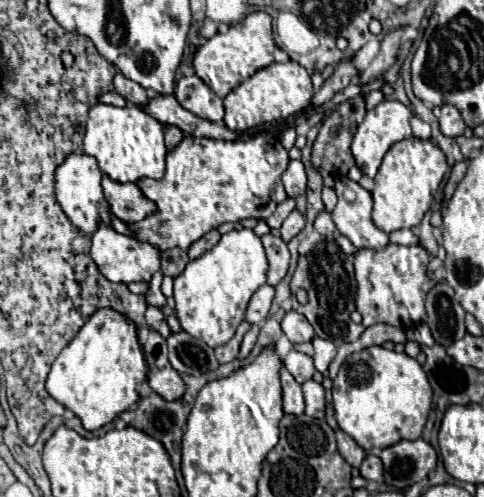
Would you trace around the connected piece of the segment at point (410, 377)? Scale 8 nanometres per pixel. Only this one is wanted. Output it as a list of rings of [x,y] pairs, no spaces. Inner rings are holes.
[[[368,347],[358,353],[346,357],[344,365],[334,379],[334,411],[338,419],[338,427],[350,435],[364,451],[376,451],[390,445],[396,445],[402,439],[418,439],[426,425],[430,407],[432,407],[432,387],[426,379],[426,373],[418,365],[416,359],[408,357],[406,353],[396,353],[384,347]]]

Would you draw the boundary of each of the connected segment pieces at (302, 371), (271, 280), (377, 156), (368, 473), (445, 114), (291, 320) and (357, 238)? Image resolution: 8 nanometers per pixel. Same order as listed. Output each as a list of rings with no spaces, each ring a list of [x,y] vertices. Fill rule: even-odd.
[[[292,349],[290,353],[288,353],[288,357],[284,359],[284,365],[286,365],[286,369],[294,375],[294,379],[298,381],[298,383],[304,383],[304,381],[308,381],[308,379],[312,379],[312,375],[314,375],[314,363],[312,363],[312,357],[310,355],[304,355],[304,353],[300,353],[300,351],[296,351],[296,349]]]
[[[264,235],[262,237],[262,243],[264,243],[264,249],[266,249],[266,255],[268,255],[268,263],[270,263],[270,269],[268,269],[268,285],[278,285],[286,271],[288,271],[288,265],[290,265],[290,251],[284,243],[284,239],[276,237],[276,235]]]
[[[384,99],[382,103],[378,103],[372,111],[366,113],[366,119],[360,123],[354,141],[352,141],[352,155],[356,159],[356,165],[362,169],[362,173],[366,173],[368,177],[374,177],[384,153],[398,141],[412,137],[412,127],[410,127],[410,119],[412,119],[412,109],[406,107],[404,103],[396,101],[396,99]]]
[[[368,453],[366,459],[364,459],[362,465],[360,465],[360,475],[362,475],[364,479],[382,481],[382,461],[380,461],[376,455]]]
[[[448,103],[440,107],[440,117],[438,117],[438,121],[440,121],[440,131],[442,131],[446,137],[458,137],[458,135],[462,135],[464,127],[466,127],[460,111],[458,111],[454,105],[448,105]]]
[[[296,311],[286,313],[286,317],[282,319],[282,331],[290,339],[290,343],[304,343],[304,341],[312,341],[314,337],[312,325],[304,319],[304,315]]]
[[[338,177],[334,189],[338,195],[338,205],[332,211],[336,229],[358,249],[384,249],[388,235],[372,223],[372,195],[348,177]]]

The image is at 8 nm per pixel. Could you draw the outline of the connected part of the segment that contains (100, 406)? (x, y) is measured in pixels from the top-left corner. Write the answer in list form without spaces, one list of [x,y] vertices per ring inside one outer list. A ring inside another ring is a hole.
[[[104,307],[104,309],[98,309],[84,323],[84,327],[76,333],[76,337],[56,357],[56,361],[52,363],[52,369],[48,373],[48,379],[46,379],[46,389],[58,403],[62,403],[66,409],[74,411],[76,417],[80,417],[84,429],[96,431],[102,425],[114,421],[120,413],[128,411],[134,403],[138,403],[138,399],[140,399],[138,387],[144,381],[148,381],[148,361],[144,359],[144,353],[140,349],[136,325],[126,315],[120,315],[116,309]]]

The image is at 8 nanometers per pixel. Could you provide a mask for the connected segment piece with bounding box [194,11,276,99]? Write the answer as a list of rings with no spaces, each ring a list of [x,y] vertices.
[[[254,11],[244,21],[232,25],[228,33],[216,33],[212,39],[208,39],[194,55],[194,71],[220,99],[224,99],[254,71],[268,67],[274,61],[274,49],[276,45],[272,39],[272,17],[266,11]]]

